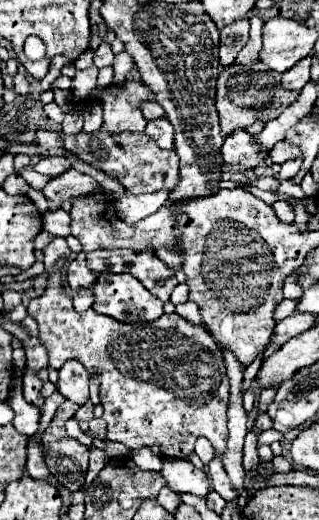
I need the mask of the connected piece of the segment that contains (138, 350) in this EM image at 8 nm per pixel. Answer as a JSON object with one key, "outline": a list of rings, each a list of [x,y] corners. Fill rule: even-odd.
{"outline":[[[60,284],[48,286],[46,292],[34,298],[28,304],[28,314],[38,322],[40,342],[48,352],[48,366],[60,370],[64,362],[78,360],[88,370],[88,374],[96,372],[100,378],[100,400],[104,406],[104,420],[108,424],[108,440],[120,442],[130,450],[148,446],[160,458],[184,460],[184,456],[192,454],[194,442],[198,436],[206,436],[216,456],[208,464],[208,474],[212,480],[212,488],[226,500],[236,502],[238,490],[232,486],[224,469],[220,456],[226,450],[228,438],[228,398],[230,384],[224,366],[222,348],[214,342],[214,338],[202,328],[194,326],[178,314],[164,314],[148,324],[124,324],[108,318],[104,314],[94,312],[92,308],[86,314],[78,314],[72,306],[72,298],[64,292]]]}

